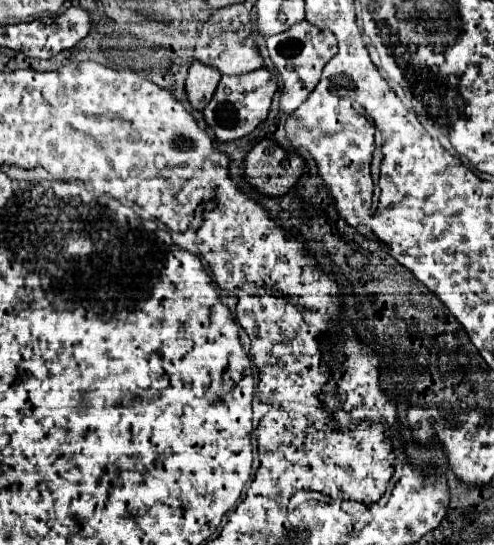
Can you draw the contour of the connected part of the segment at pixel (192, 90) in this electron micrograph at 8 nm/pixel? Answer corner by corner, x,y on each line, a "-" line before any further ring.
194,61
192,67
188,69
188,77
186,77
186,97
188,97
190,105
194,109
202,111
206,107
206,103
212,99
218,81
220,81
220,75
214,67
206,67
206,65

